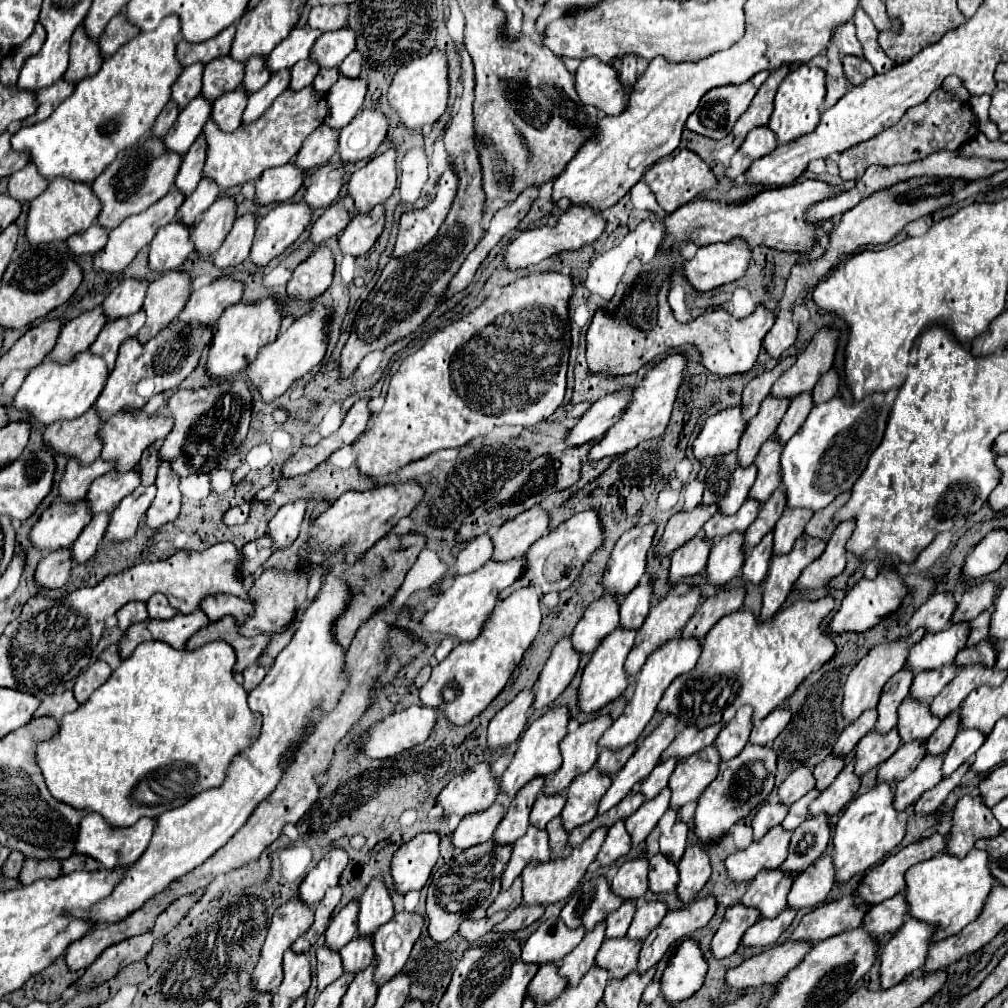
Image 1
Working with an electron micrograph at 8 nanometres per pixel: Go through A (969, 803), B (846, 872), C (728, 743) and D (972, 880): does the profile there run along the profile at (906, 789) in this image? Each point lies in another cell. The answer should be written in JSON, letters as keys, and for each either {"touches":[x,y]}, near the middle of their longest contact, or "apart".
{"A":"apart","B":{"touches":[893,800]},"C":"apart","D":"apart"}

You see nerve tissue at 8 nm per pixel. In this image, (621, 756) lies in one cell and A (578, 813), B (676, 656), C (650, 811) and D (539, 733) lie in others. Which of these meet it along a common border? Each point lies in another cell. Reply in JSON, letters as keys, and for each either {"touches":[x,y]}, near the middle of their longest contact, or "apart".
{"A":{"touches":[603,772]},"B":{"touches":[620,748]},"C":"apart","D":"apart"}

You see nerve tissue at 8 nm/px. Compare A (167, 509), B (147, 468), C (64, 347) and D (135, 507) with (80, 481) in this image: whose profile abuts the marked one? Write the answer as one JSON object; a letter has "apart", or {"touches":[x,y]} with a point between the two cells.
{"A":"apart","B":"apart","C":"apart","D":"apart"}

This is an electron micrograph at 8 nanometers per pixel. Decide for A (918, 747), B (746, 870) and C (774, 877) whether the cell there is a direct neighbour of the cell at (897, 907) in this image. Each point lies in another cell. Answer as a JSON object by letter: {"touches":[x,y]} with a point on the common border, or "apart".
{"A":"apart","B":"apart","C":"apart"}

